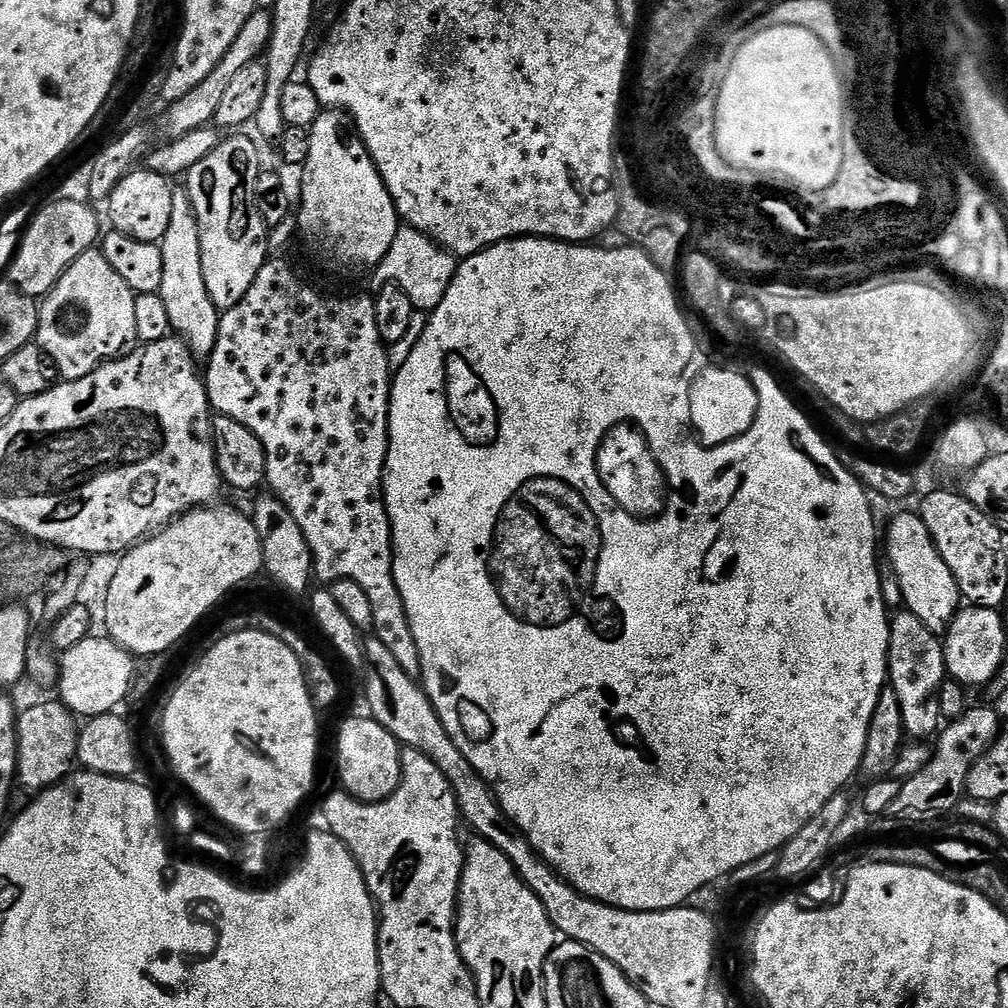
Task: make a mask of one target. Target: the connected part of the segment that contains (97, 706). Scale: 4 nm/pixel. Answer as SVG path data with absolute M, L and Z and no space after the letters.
M89 634L78 646L70 646L59 657L60 678L58 699L77 718L107 716L115 713L123 700L129 699L134 679L134 657L121 644L115 644L107 635Z

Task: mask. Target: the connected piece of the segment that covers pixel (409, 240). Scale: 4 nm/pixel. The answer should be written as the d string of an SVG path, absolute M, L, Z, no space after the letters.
M404 226L397 232L386 258L382 258L382 262L376 265L375 283L402 286L402 290L410 294L410 302L414 302L417 310L428 314L438 306L438 302L442 302L448 283L456 273L456 266L457 261L451 252L444 251L436 241L424 236L418 229Z

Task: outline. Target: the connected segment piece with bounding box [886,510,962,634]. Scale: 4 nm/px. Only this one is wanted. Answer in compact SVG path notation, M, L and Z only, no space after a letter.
M919 511L900 512L893 518L888 530L886 559L894 566L894 574L898 574L898 582L904 595L903 607L917 615L919 621L932 632L944 634L956 612L962 607L962 597L958 582L954 582L950 566L942 562L942 554L938 554L930 538L930 530L926 530L926 522L922 522Z

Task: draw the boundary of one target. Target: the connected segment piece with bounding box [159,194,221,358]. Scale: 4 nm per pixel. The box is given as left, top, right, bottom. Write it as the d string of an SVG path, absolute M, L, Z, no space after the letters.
M177 194L174 198L170 226L166 226L166 234L159 241L159 245L162 250L162 286L159 294L162 302L166 302L173 333L183 337L191 348L193 357L207 358L211 356L216 345L221 313L206 290L206 278L202 274L200 231L187 195Z

